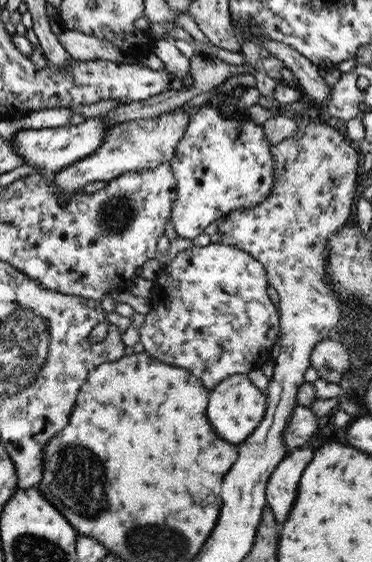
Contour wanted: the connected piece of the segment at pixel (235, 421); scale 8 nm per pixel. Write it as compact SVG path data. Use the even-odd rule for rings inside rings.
M236 374L224 378L209 389L206 405L206 418L212 424L214 432L232 444L240 444L259 426L265 413L265 397L252 385L246 375Z

